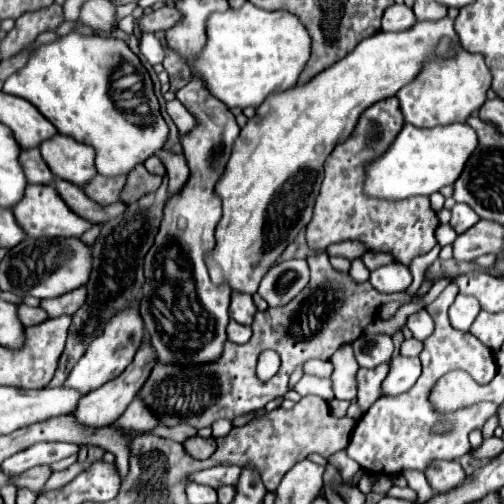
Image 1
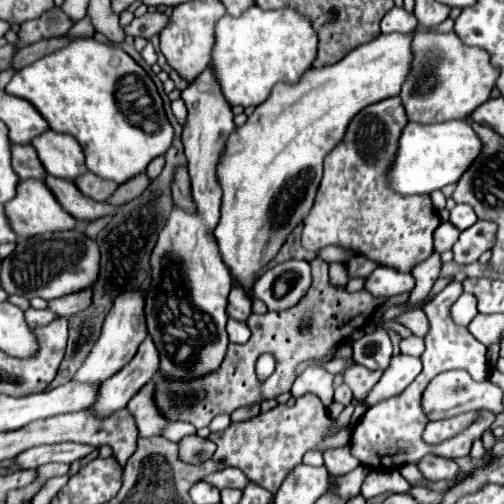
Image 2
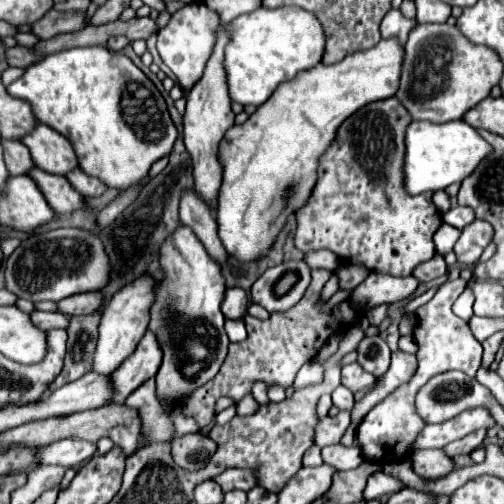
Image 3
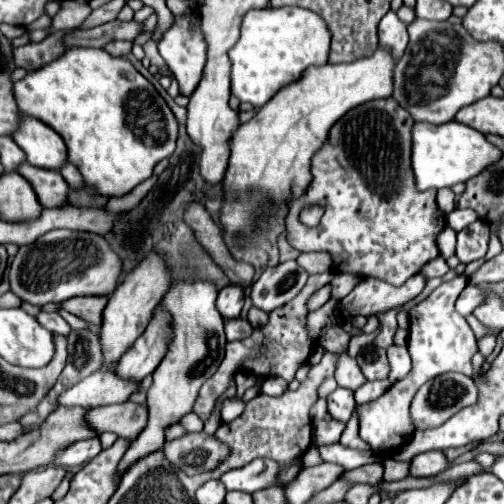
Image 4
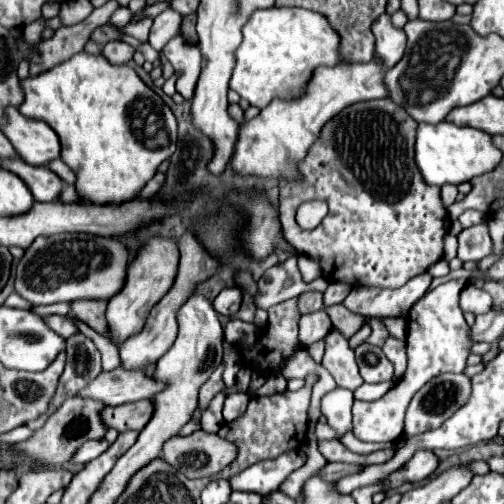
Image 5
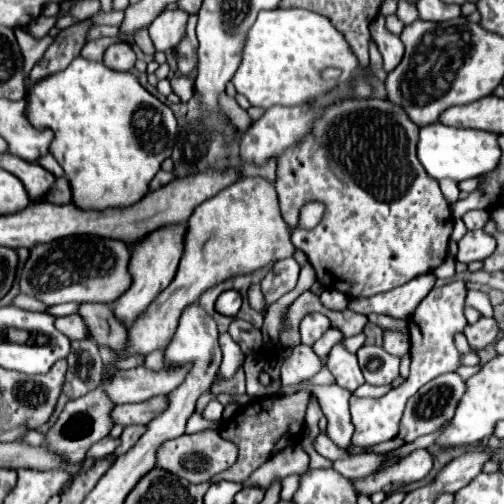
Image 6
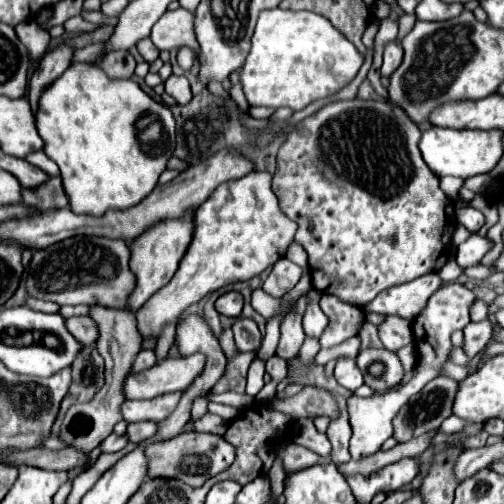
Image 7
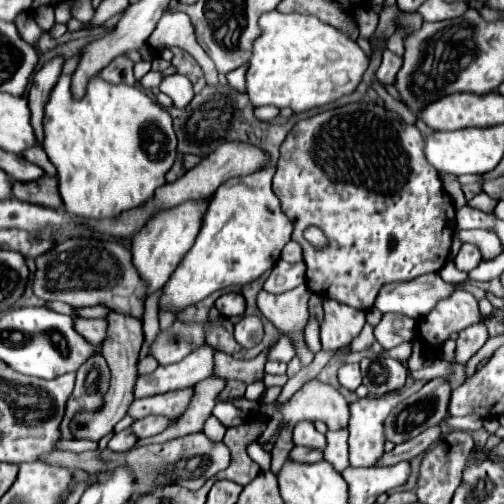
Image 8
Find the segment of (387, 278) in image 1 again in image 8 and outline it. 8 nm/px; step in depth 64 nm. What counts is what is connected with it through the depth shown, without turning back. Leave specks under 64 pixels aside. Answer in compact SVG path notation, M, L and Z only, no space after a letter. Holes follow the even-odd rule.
M424 274L416 280L398 282L398 284L386 284L378 298L374 308L380 312L394 312L404 314L408 318L420 320L424 312L430 312L436 306L436 300L442 300L452 292L452 286L446 284L440 274Z

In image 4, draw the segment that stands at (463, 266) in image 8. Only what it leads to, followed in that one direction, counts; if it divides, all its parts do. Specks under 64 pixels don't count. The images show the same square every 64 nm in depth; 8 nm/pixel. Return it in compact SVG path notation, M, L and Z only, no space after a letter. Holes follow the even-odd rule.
M476 220L464 230L458 232L458 244L456 244L456 256L462 264L474 262L484 258L488 250L490 240L490 224L484 220Z

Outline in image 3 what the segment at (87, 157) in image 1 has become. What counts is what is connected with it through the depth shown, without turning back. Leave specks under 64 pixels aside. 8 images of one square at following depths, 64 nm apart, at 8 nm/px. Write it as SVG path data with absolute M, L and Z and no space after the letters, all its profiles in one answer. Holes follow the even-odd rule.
M38 124L36 132L28 134L22 142L30 148L32 160L36 160L38 168L44 172L66 176L68 172L80 168L72 142L44 124Z

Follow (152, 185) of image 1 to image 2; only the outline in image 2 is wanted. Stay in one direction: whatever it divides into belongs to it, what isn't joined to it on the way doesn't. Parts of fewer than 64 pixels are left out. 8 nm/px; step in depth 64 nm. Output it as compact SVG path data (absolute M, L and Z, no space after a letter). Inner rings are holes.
M142 172L140 176L134 176L134 178L130 178L128 182L120 184L120 186L118 186L118 192L112 194L112 198L110 198L108 202L110 202L110 204L124 206L124 204L128 204L130 200L134 200L136 196L140 196L140 194L150 186L150 182L152 182L152 180Z

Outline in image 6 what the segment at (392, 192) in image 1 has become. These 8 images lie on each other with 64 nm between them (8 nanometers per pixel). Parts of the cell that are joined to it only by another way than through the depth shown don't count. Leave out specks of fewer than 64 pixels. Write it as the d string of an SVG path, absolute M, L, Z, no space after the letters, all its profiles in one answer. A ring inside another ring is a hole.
M440 122L428 124L420 128L420 140L418 140L418 160L424 166L426 174L440 182L442 178L452 178L456 182L478 178L492 168L496 168L500 160L500 148L498 148L498 136L484 130L470 130L470 128L452 128L444 126Z

